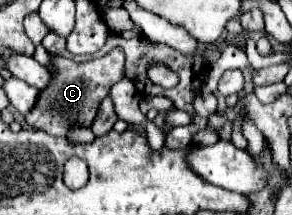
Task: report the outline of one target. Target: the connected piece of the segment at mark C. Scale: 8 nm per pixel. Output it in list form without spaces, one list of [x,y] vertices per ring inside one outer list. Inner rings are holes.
[[[115,48],[105,58],[97,58],[85,64],[77,64],[67,58],[53,58],[57,74],[53,74],[53,82],[47,90],[41,92],[35,108],[25,116],[25,122],[35,130],[43,130],[51,136],[67,136],[73,124],[91,126],[97,116],[99,102],[109,94],[109,88],[123,78],[125,56],[119,48]]]

